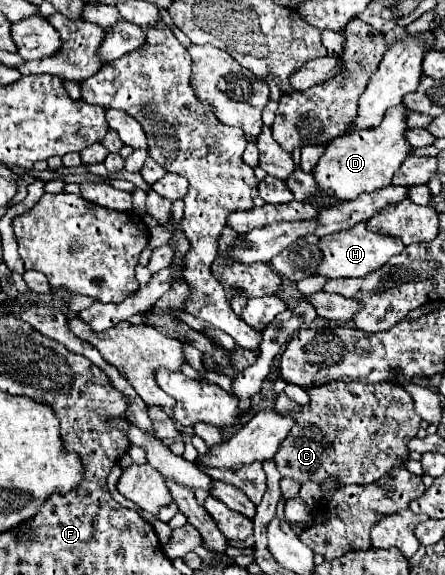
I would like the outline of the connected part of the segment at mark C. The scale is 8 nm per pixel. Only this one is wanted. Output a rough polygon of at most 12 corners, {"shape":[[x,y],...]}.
{"shape":[[402,386],[308,390],[282,476],[370,484],[422,418]]}

